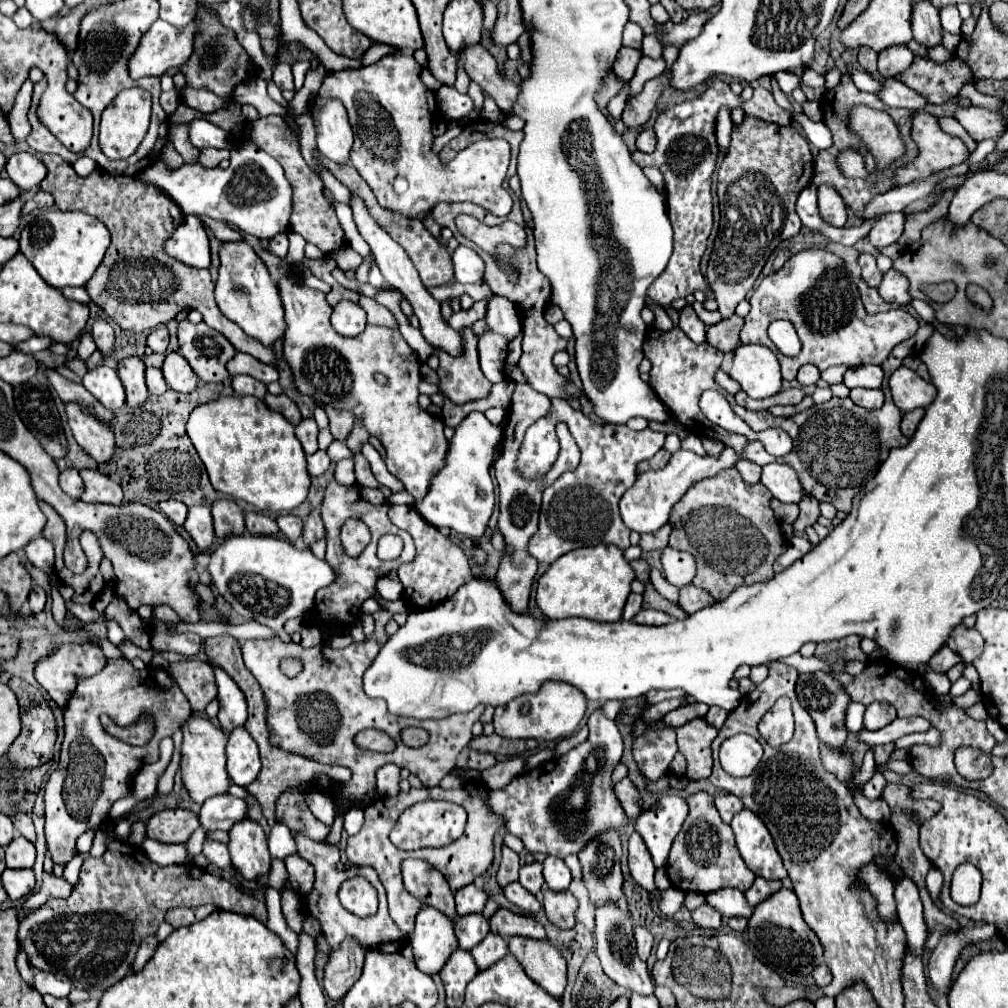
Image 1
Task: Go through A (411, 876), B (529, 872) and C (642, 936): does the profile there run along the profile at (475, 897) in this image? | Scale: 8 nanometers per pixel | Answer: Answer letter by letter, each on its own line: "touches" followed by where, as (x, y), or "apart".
A: touches (454, 904)
B: apart
C: apart

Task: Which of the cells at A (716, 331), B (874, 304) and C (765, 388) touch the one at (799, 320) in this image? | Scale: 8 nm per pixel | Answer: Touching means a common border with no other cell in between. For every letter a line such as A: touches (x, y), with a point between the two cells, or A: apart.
A: touches (740, 331)
B: touches (863, 305)
C: touches (771, 350)

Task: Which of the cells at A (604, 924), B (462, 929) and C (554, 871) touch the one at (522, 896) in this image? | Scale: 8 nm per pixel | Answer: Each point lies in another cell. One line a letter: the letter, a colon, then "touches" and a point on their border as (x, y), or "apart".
A: apart
B: apart
C: apart

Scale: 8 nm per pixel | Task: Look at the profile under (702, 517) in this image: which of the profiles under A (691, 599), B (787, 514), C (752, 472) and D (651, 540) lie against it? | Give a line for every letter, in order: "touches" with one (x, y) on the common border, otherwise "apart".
A: touches (705, 590)
B: touches (773, 512)
C: touches (744, 478)
D: touches (670, 532)

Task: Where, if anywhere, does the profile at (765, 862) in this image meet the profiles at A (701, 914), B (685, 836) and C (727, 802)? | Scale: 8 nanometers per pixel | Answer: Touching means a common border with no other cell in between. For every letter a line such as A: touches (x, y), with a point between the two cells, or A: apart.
A: apart
B: touches (739, 851)
C: touches (736, 814)

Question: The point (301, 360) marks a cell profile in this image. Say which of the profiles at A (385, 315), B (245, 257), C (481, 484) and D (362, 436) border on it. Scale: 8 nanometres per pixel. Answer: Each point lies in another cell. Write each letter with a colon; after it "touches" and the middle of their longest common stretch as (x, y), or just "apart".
A: touches (382, 326)
B: touches (282, 307)
C: touches (436, 472)
D: touches (364, 426)

